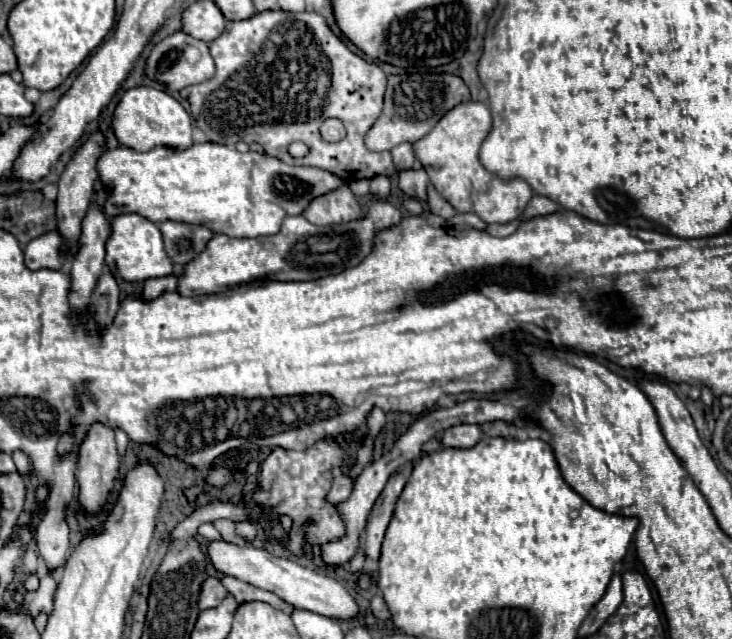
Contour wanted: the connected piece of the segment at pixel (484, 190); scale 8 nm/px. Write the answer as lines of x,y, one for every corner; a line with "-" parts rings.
468,101
448,111
438,125
414,143
416,159
422,161
436,191
460,213
476,213
486,223
510,223
518,219
532,199
532,189
522,179
504,181
486,171
478,161
478,149
492,129
490,109
480,101

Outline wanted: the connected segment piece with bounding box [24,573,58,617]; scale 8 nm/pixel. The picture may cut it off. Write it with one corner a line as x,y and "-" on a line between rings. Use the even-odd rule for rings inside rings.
46,573
40,579
40,587
34,593
26,593
26,599
24,601
28,601
28,613
32,613
32,617
36,617
42,611
44,613
52,613
56,587
58,587
56,577
52,573
-
48,605
50,605
50,609
48,609

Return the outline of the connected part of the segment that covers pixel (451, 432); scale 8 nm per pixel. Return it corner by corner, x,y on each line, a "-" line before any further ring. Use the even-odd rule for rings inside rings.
456,425
442,433
442,445
444,447
472,447
476,441
480,441
482,431
478,425

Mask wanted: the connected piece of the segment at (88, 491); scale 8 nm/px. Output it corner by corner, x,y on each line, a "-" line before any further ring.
92,425
92,429
88,431
84,443
80,445
78,451
78,485
80,485
80,495
78,501
82,505
82,509
88,515
98,515
102,513
104,505
110,499
110,493
114,489
114,481
118,477
118,467
120,467
120,455
116,451
116,443
114,443
114,431
106,425

